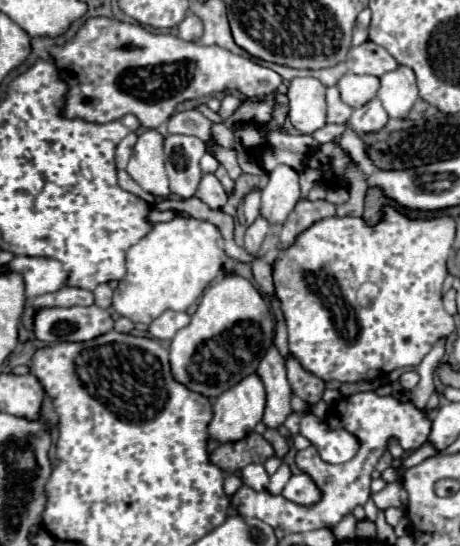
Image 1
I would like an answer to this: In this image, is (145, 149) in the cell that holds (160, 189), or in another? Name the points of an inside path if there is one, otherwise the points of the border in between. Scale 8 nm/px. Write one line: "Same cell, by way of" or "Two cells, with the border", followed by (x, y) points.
Same cell, by way of (145, 172)

